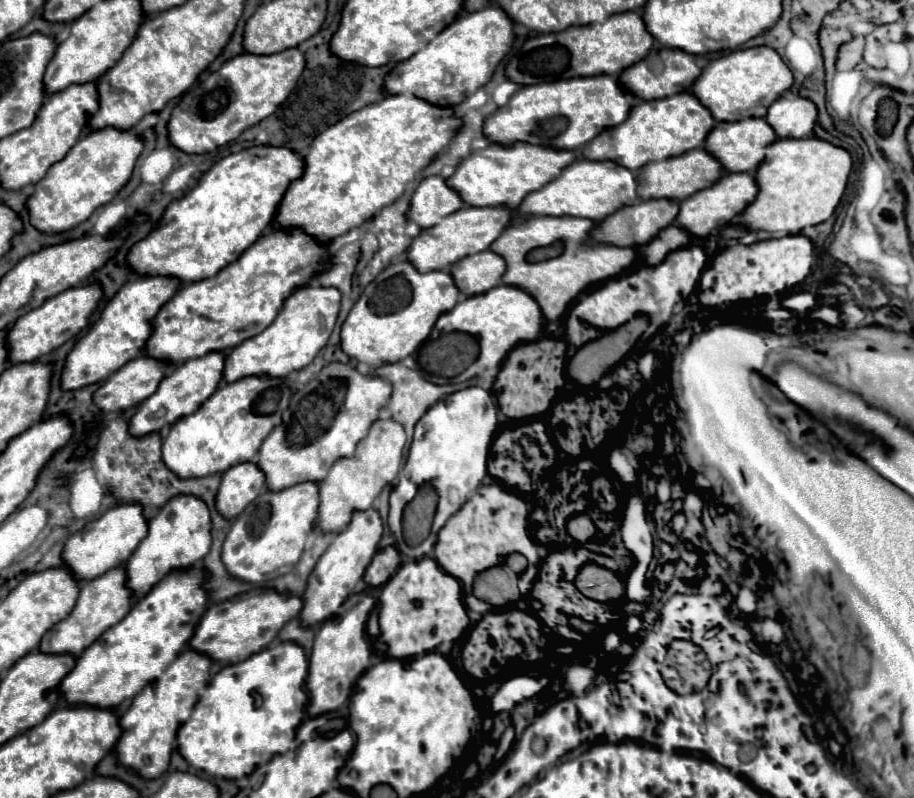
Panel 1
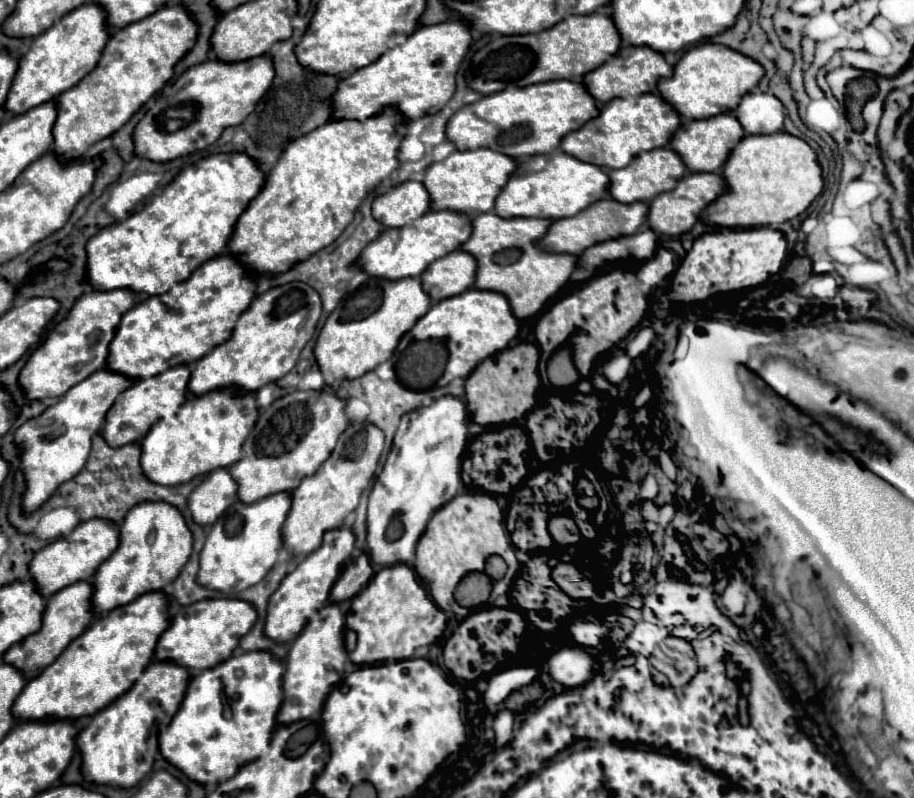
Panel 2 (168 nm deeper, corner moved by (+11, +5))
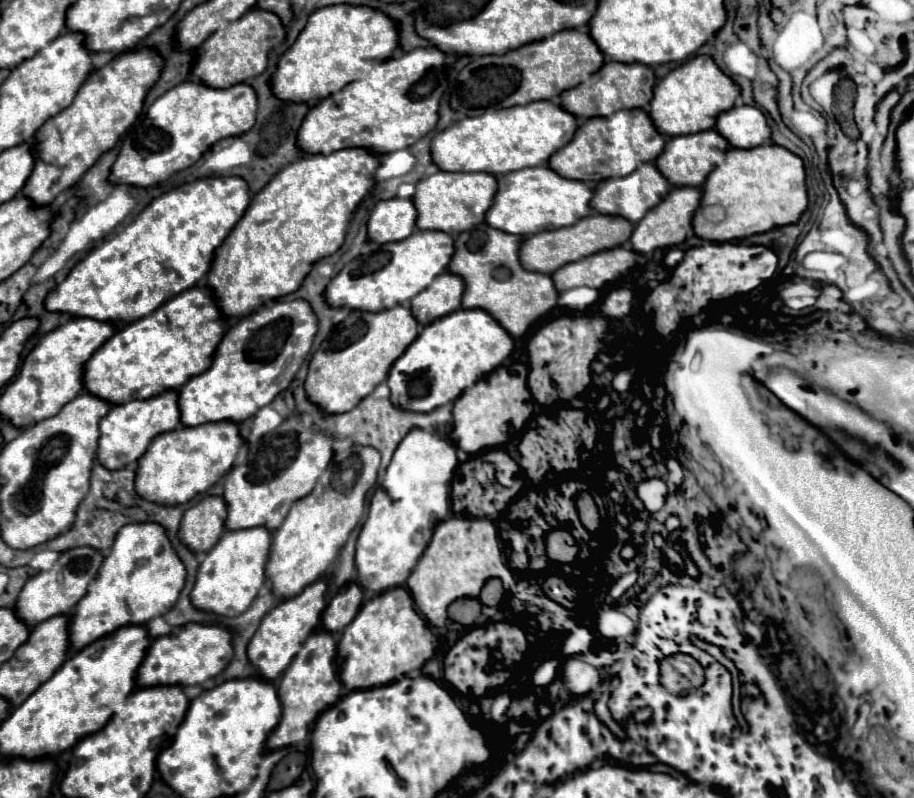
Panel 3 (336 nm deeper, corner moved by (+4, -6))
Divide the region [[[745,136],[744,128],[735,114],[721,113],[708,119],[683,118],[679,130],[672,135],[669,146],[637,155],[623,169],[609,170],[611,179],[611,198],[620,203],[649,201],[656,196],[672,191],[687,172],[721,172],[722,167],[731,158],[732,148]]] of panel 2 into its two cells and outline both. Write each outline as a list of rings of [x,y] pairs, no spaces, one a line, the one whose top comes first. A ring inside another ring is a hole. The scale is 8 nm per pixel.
[[[721,113],[708,119],[683,118],[679,130],[672,135],[669,148],[675,148],[683,156],[689,172],[721,172],[722,167],[731,158],[732,148],[745,136],[744,128],[735,114]]]
[[[659,148],[645,151],[637,155],[632,162],[623,169],[609,170],[608,176],[611,179],[611,198],[620,203],[635,203],[637,201],[649,201],[656,196],[672,191],[673,187],[687,174],[687,164],[684,163],[683,156],[675,151],[675,148]]]

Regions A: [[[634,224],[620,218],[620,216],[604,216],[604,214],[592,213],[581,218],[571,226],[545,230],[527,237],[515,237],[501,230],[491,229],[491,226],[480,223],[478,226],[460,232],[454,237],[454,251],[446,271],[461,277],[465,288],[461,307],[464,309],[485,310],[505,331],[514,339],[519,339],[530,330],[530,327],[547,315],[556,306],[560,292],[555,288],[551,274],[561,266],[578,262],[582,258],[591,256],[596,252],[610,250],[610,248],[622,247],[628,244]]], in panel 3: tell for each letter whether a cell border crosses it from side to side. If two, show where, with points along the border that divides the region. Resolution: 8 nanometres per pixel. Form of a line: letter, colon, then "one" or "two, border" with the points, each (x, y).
A: two, border (524, 237), (518, 245), (517, 254), (520, 263), (530, 271), (539, 271), (550, 275)

